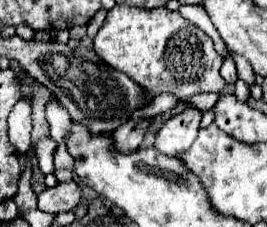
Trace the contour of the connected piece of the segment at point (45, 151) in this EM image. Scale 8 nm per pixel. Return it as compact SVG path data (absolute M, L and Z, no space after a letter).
M50 136L40 140L36 146L35 153L38 158L39 168L44 176L55 171L53 154L56 146L56 143L51 139Z

